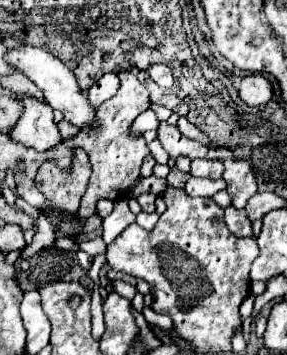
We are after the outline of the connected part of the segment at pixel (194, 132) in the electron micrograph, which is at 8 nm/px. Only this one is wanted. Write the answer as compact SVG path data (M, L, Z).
M179 118L179 124L177 124L177 128L187 136L187 138L193 138L193 140L197 140L197 142L209 142L209 138L207 138L207 134L203 134L197 126L193 126L187 118Z

